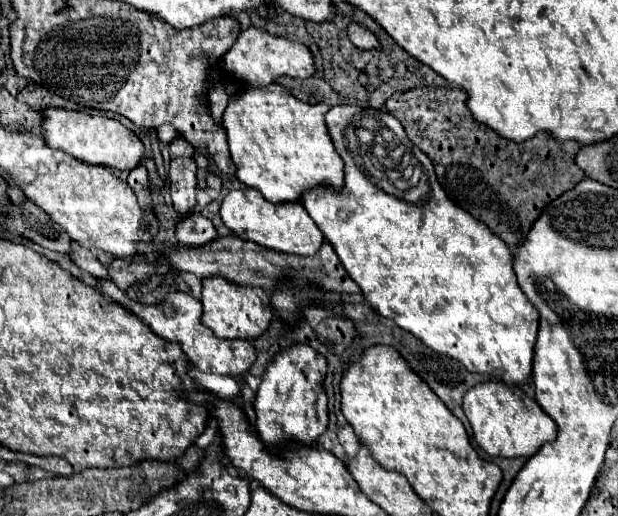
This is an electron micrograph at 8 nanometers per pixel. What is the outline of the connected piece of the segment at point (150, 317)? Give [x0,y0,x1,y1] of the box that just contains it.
[99,279,255,375]

